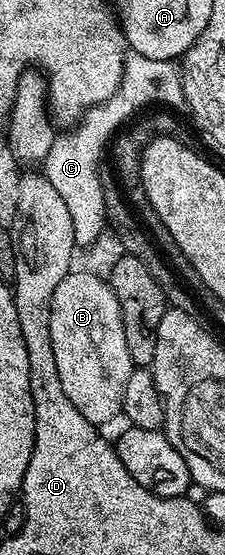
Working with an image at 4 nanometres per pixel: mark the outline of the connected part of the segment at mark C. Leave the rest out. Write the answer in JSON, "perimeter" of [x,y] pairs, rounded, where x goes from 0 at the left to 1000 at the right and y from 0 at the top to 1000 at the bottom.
{"perimeter":[[[578,92],[560,97],[551,135],[520,164],[462,186],[387,196],[307,238],[276,236],[244,245],[231,272],[213,272],[196,292],[196,317],[213,323],[213,330],[231,330],[231,337],[249,337],[253,348],[284,357],[284,368],[302,371],[302,387],[320,393],[333,443],[387,445],[427,438],[436,427],[476,411],[462,344],[453,319],[444,310],[436,312],[436,288],[449,286],[467,268],[476,274],[511,241],[582,213],[627,205],[636,202],[627,196],[644,189],[702,189],[684,193],[760,189],[773,196],[813,195],[827,189],[827,173],[809,155],[809,133],[773,110],[658,106],[658,99]]]}

